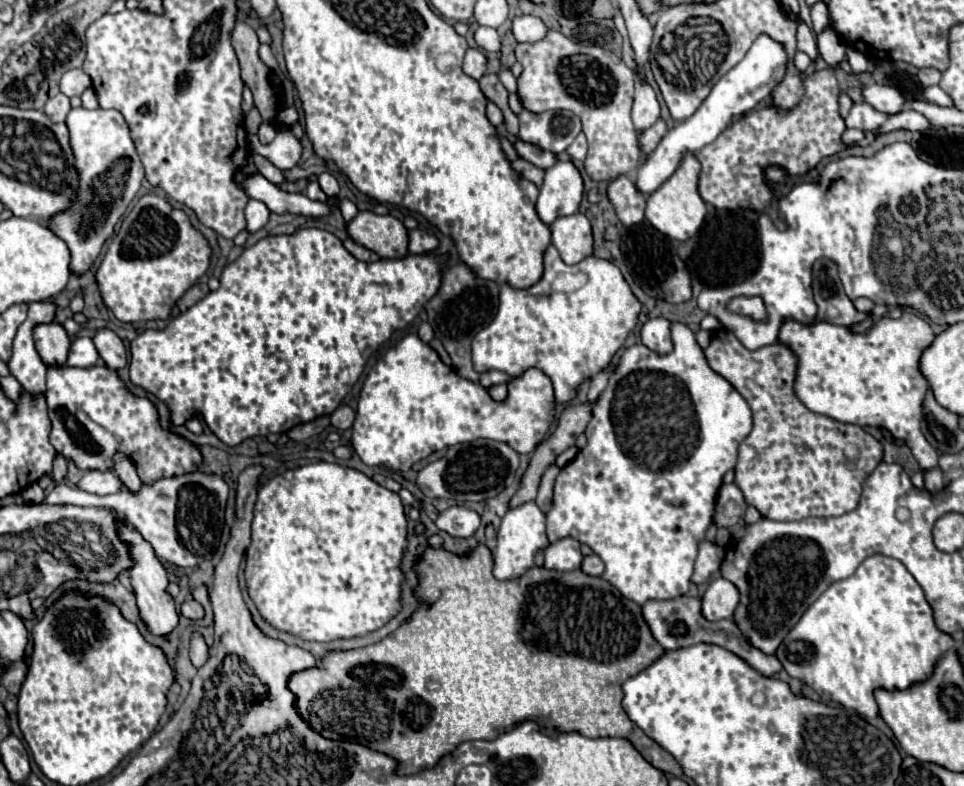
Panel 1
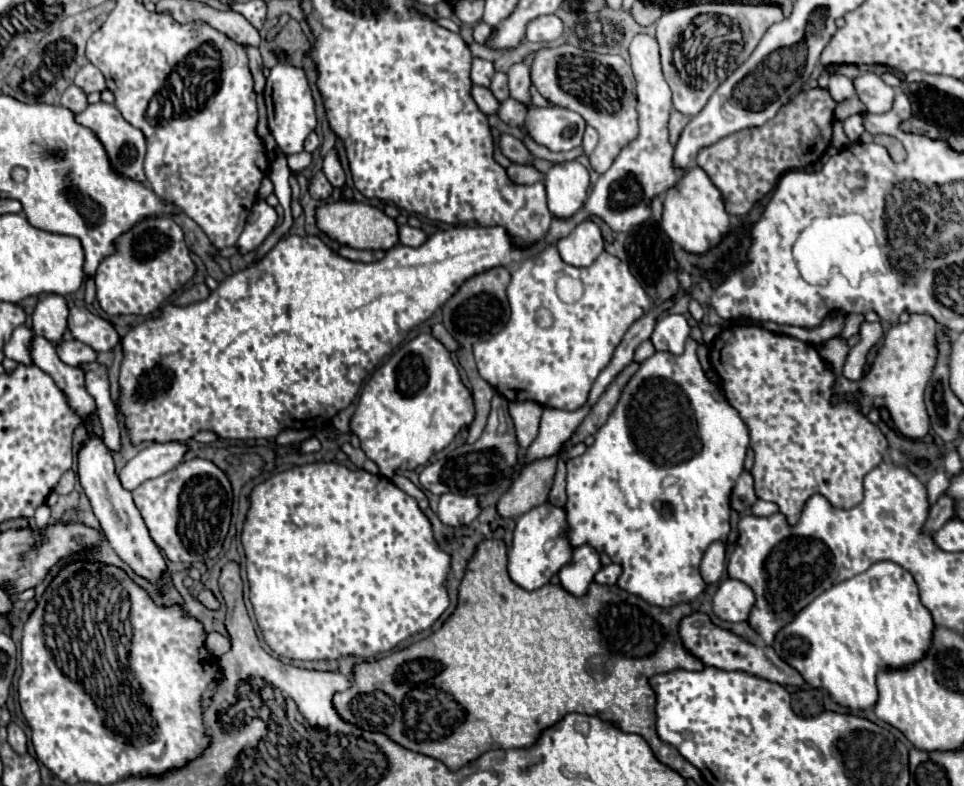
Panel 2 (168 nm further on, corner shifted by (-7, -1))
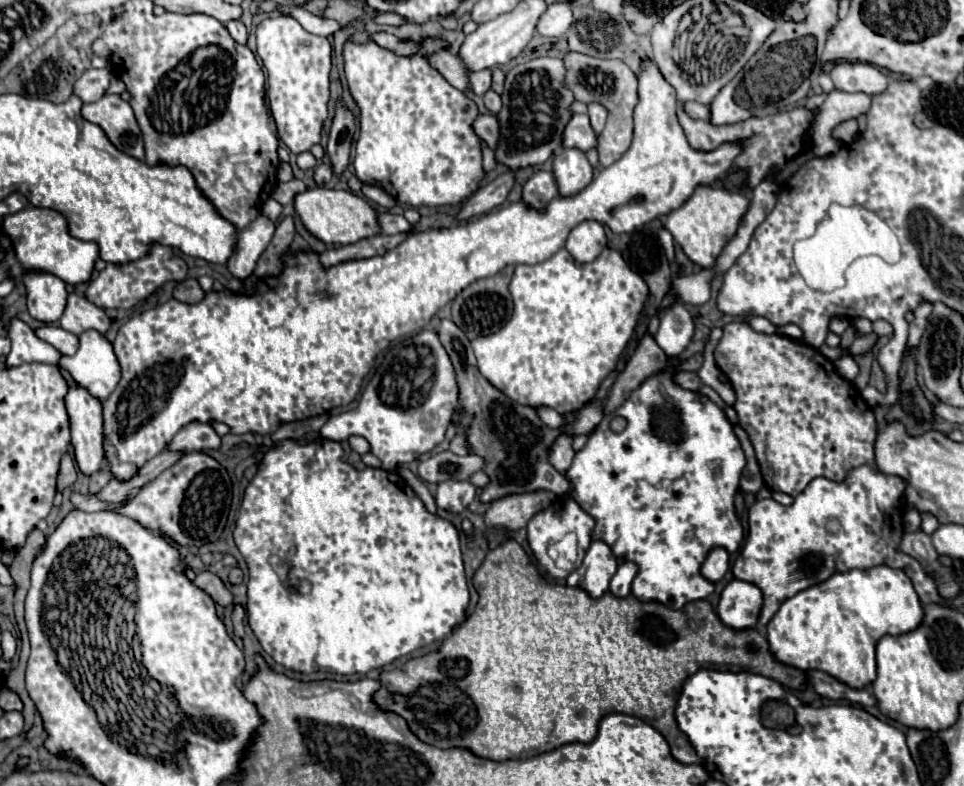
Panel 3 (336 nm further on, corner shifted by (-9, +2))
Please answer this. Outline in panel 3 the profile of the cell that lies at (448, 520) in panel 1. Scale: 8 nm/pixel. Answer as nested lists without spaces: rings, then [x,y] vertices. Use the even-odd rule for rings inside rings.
[[[442,481],[436,491],[436,505],[450,513],[462,513],[476,497],[476,487],[470,481]]]

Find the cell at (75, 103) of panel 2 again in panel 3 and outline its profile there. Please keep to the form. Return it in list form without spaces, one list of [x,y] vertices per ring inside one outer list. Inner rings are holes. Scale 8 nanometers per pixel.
[[[88,69],[74,87],[74,93],[84,101],[84,103],[94,103],[98,101],[112,79],[112,71],[110,69]]]

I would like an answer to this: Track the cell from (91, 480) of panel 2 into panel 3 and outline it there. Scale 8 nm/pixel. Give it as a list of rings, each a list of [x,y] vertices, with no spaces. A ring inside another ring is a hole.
[[[72,385],[66,395],[66,411],[70,417],[76,463],[86,475],[92,475],[104,465],[102,403],[84,387]]]

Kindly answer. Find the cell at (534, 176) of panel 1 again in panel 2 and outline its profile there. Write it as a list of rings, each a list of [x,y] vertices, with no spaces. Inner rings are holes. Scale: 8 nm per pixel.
[[[512,164],[508,168],[508,176],[516,184],[536,184],[536,182],[544,180],[544,174],[538,172],[534,166],[528,166],[528,164]]]

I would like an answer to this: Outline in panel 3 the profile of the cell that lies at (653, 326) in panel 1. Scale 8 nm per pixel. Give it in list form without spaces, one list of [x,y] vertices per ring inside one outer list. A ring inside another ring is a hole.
[[[674,303],[660,319],[656,333],[656,343],[668,357],[678,357],[690,343],[694,335],[692,315],[684,309],[682,303]]]

